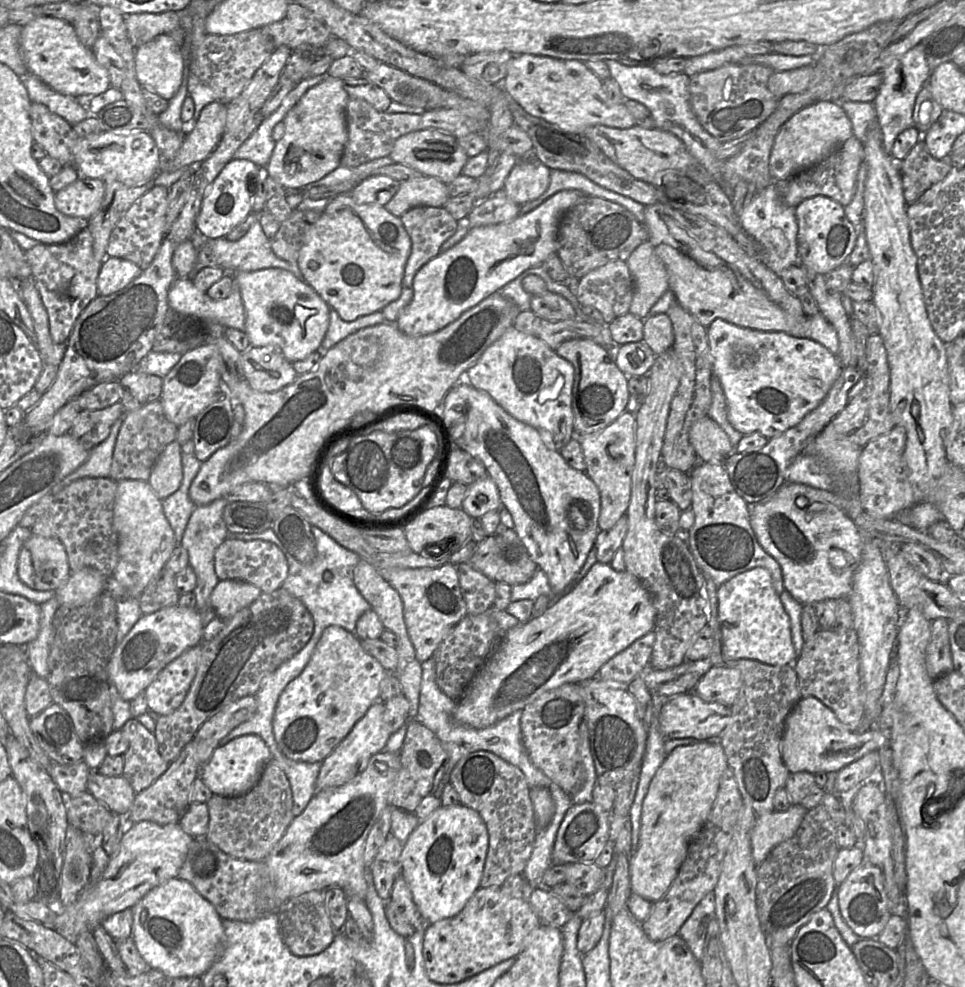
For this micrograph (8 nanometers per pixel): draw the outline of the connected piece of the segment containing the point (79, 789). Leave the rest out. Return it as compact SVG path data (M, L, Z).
M84 761L70 765L52 763L50 769L52 780L60 791L69 797L88 791L87 782L90 773L91 769Z

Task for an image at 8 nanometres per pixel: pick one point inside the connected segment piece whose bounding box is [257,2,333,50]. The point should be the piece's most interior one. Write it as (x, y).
(300, 26)

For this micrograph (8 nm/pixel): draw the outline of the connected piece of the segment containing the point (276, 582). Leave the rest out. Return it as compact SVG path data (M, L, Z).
M226 538L215 550L215 572L220 580L241 580L251 583L264 593L279 589L288 575L283 552L272 542Z

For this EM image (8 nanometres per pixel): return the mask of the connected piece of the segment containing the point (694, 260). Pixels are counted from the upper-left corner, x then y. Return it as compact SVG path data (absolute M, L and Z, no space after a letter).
M663 204L645 206L644 226L648 233L648 241L666 267L669 289L674 293L677 302L703 326L708 328L715 319L723 319L743 328L785 332L795 337L810 338L827 347L832 353L838 354L837 331L821 313L805 317L788 315L747 280L735 266L705 250L669 216L670 209Z

